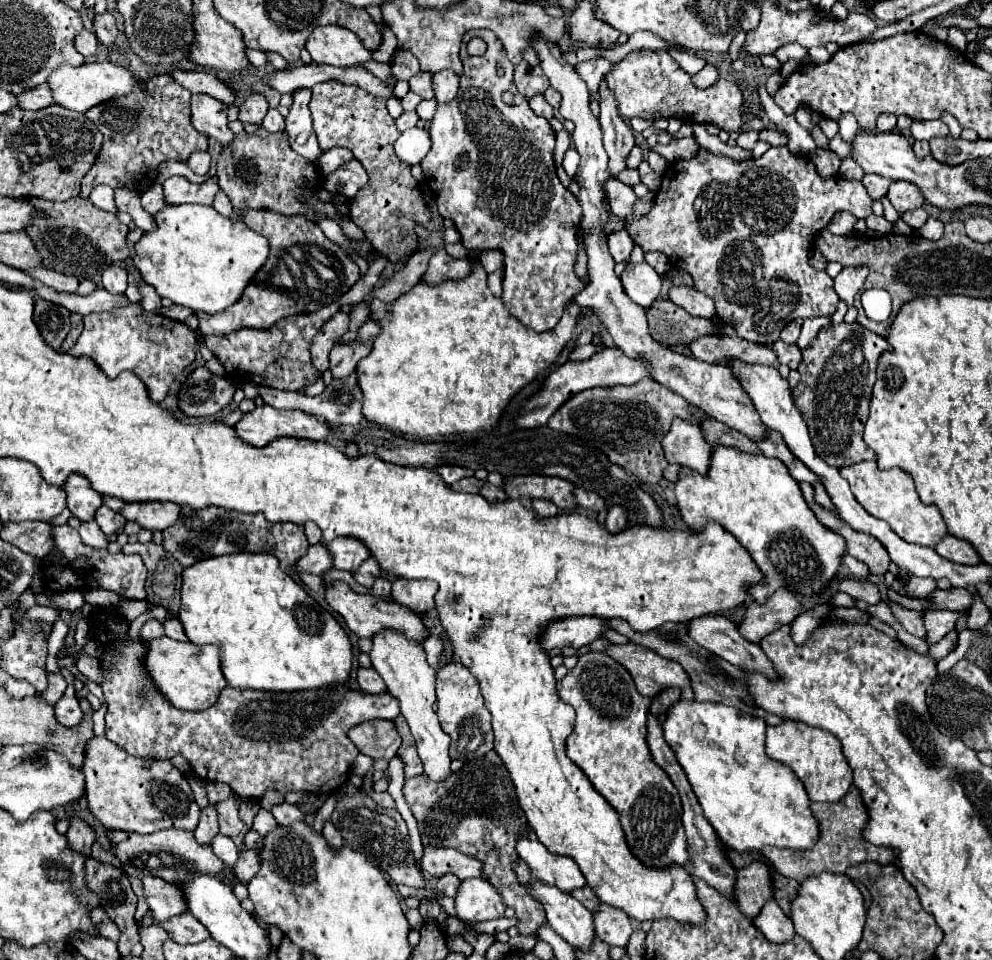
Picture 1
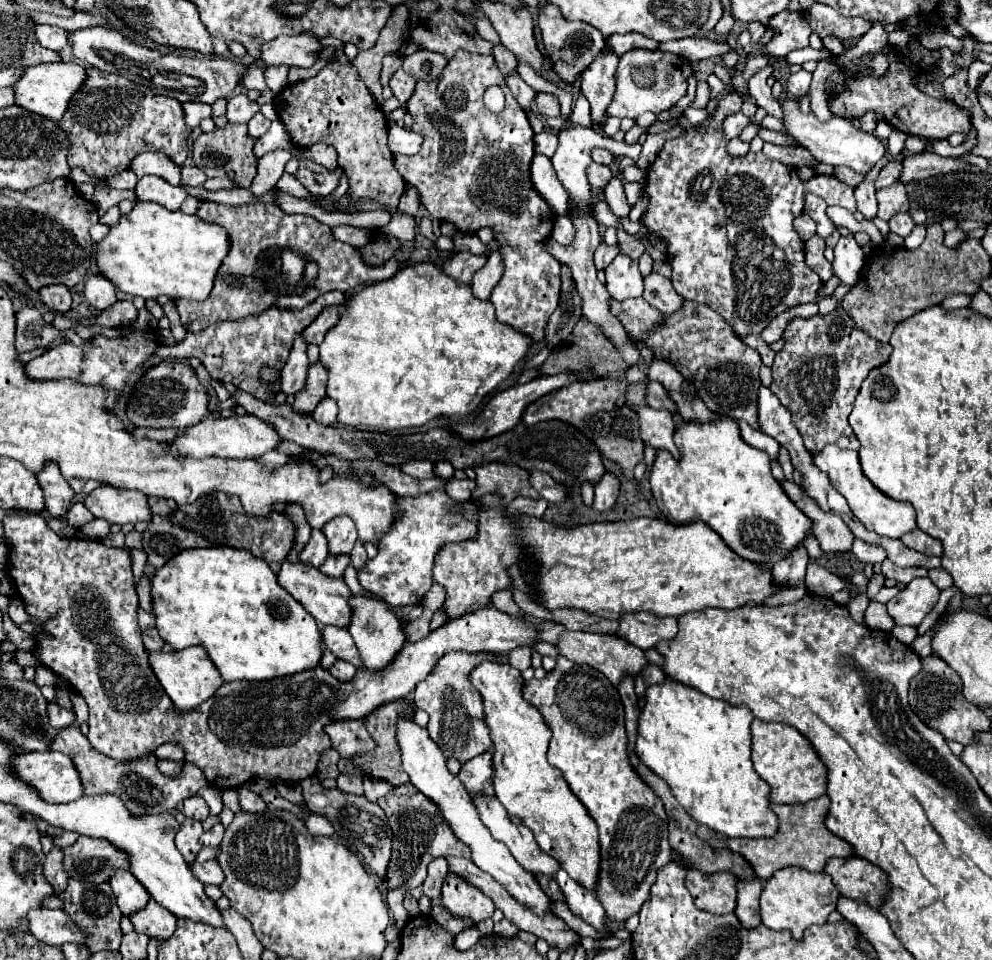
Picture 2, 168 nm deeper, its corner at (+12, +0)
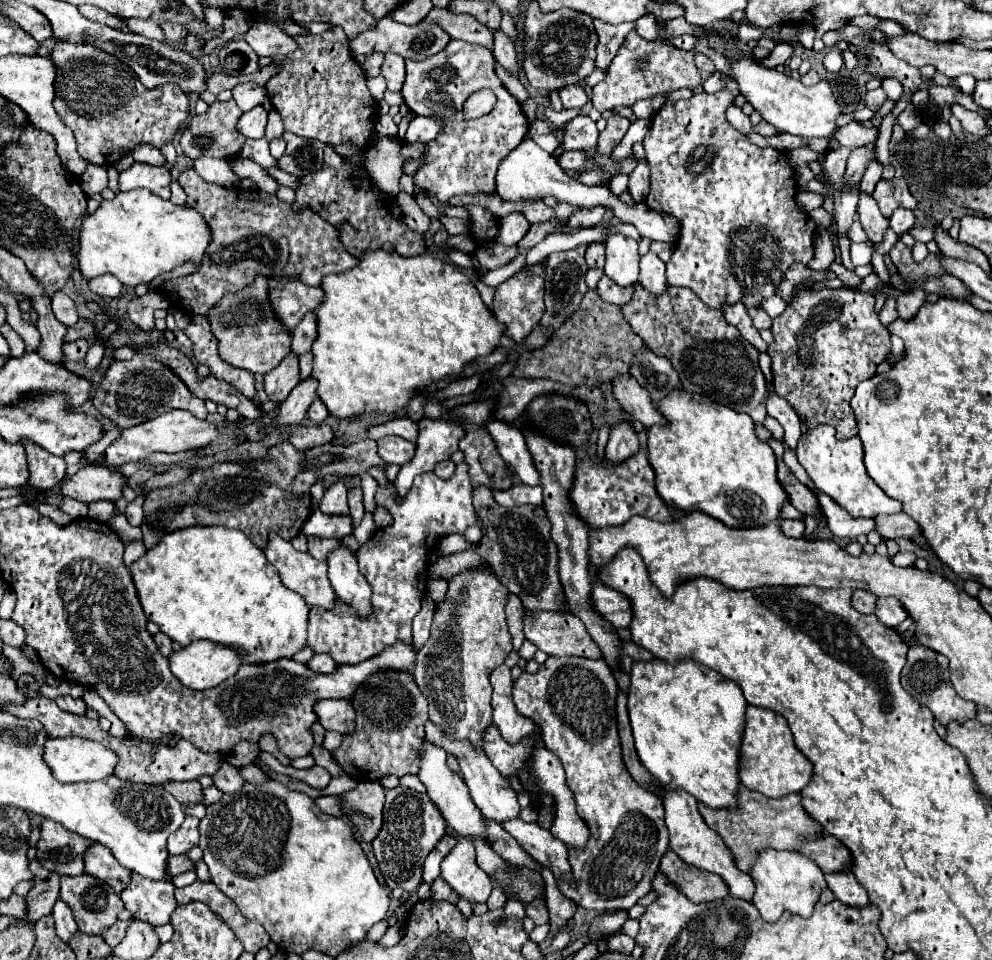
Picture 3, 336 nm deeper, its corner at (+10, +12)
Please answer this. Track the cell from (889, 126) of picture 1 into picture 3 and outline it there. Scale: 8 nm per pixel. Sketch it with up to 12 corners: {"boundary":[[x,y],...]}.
{"boundary":[[883,88],[871,90],[865,104],[871,110],[879,110],[887,100]]}

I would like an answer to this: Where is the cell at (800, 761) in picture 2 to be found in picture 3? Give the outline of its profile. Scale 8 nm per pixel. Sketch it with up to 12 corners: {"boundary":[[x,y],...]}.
{"boundary":[[747,706],[739,782],[769,798],[813,766],[779,714]]}

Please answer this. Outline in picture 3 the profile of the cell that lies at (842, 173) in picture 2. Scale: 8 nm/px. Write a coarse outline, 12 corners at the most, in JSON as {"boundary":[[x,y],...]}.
{"boundary":[[871,162],[865,170],[861,192],[873,192],[881,180],[881,162]]}

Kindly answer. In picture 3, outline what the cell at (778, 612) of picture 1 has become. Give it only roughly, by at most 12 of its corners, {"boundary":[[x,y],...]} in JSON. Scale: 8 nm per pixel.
{"boundary":[[781,520],[781,530],[789,538],[801,538],[805,522]]}

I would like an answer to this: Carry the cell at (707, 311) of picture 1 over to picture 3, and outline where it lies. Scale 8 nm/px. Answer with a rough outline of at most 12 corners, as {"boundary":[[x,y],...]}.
{"boundary":[[653,252],[641,256],[639,282],[651,294],[667,286],[665,262]]}

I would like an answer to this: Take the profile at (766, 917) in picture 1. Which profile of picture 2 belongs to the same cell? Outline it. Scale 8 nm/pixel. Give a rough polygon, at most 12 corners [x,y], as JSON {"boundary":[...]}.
{"boundary":[[759,880],[737,884],[735,914],[743,928],[757,928]]}

